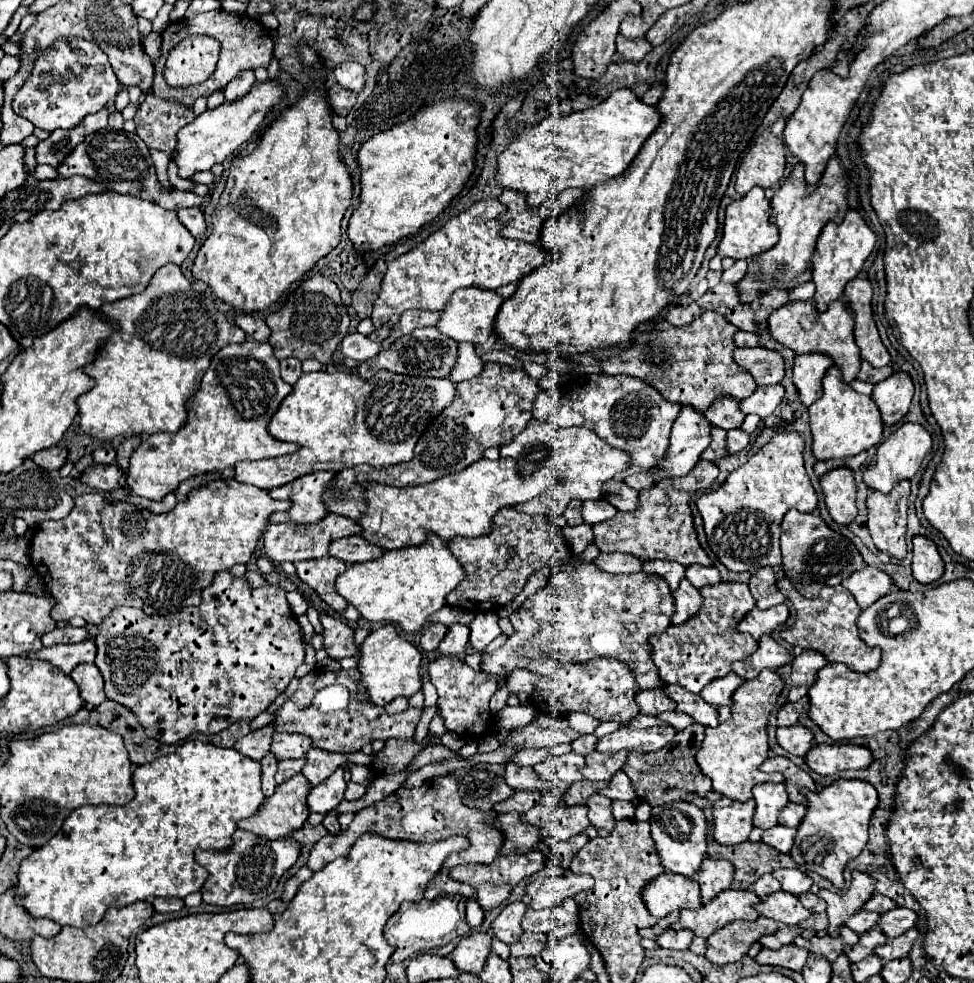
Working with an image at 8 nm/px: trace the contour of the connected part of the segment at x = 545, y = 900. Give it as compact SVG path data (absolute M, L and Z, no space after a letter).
M564 874L560 878L546 878L546 880L538 878L526 886L526 898L528 898L528 906L532 910L542 910L542 908L562 904L564 898L574 896L592 886L594 886L592 876Z

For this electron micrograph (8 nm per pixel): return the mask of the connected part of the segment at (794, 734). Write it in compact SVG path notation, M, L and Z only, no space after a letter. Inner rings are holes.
M800 724L778 728L776 742L794 756L806 756L806 752L812 748L812 732Z

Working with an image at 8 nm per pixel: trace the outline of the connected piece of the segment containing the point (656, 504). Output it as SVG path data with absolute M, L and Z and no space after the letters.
M700 460L688 472L688 476L662 480L656 484L656 488L642 490L638 496L638 508L634 512L618 512L614 518L592 526L594 544L598 544L602 552L628 552L640 556L642 560L666 558L666 560L680 562L682 566L692 566L692 564L712 566L712 560L706 556L706 552L696 540L688 502L700 488L712 486L716 478L718 478L718 468L712 462Z

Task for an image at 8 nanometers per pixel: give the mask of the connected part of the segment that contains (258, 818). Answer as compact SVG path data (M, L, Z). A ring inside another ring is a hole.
M302 774L292 776L290 780L276 786L276 792L262 802L262 808L258 808L258 812L254 816L240 820L238 828L264 836L264 838L288 838L294 830L302 828L302 824L308 820L310 810L306 806L306 798L308 798L310 790L312 790L312 784Z

